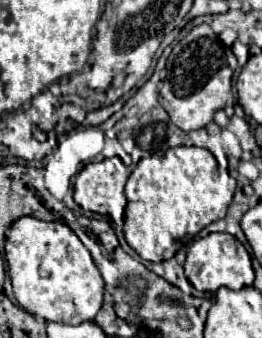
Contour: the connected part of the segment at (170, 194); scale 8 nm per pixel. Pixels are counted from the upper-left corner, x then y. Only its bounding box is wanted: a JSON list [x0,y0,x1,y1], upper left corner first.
[124,146,236,262]

